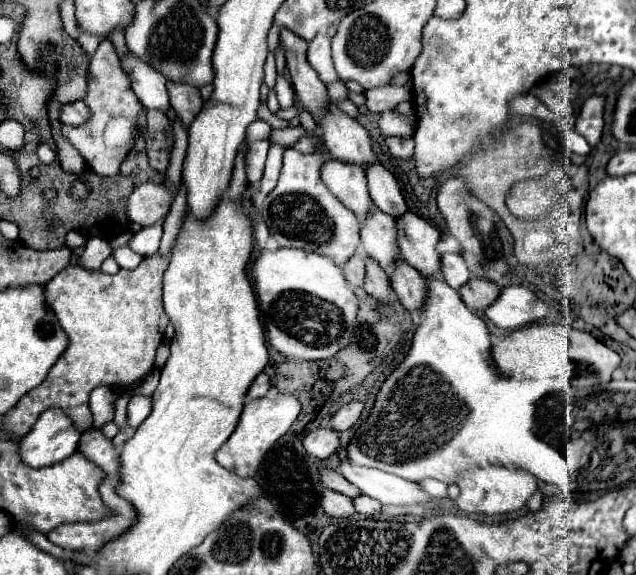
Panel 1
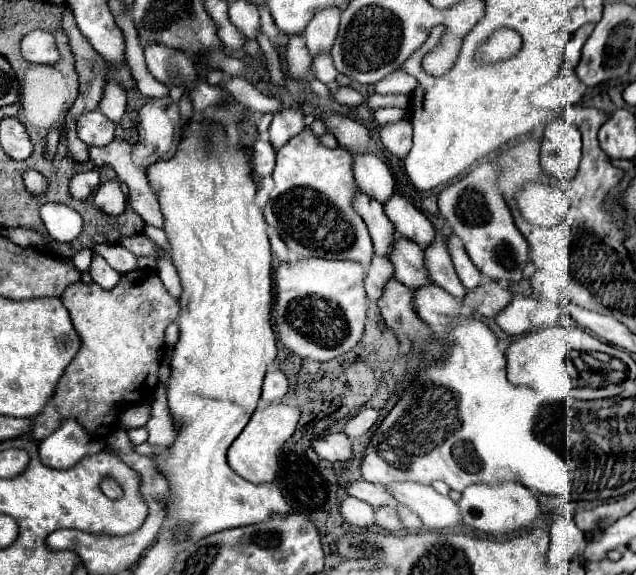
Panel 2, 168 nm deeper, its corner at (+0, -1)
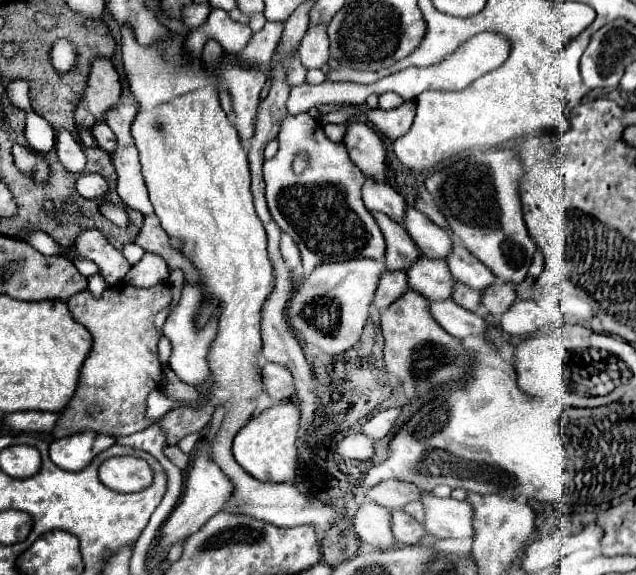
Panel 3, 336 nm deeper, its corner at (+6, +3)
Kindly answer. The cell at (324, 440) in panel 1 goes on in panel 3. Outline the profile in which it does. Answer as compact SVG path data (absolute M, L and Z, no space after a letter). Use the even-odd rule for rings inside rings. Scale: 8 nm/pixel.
M349 432L343 440L337 442L337 452L343 458L357 458L357 460L371 460L375 454L375 444L371 438L359 432Z

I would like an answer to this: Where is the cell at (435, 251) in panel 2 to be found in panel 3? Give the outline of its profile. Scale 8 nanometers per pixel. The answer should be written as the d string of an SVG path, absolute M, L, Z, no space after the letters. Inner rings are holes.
M455 284L453 300L459 306L463 306L465 310L471 310L471 312L477 312L477 308L481 306L481 294L475 292L473 288L467 288L465 284Z

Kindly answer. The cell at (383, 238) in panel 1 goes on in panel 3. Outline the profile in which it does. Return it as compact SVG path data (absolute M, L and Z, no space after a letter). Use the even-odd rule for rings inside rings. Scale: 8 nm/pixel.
M421 256L411 270L407 270L411 290L423 294L427 300L451 300L455 280L445 260L427 260Z

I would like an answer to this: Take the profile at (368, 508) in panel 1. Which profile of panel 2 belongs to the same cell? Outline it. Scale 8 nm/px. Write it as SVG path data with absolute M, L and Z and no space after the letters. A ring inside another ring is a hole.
M391 506L375 508L375 522L377 522L377 526L381 526L381 528L385 528L389 532L397 532L397 530L403 528L399 518L397 518L395 508L391 508Z

